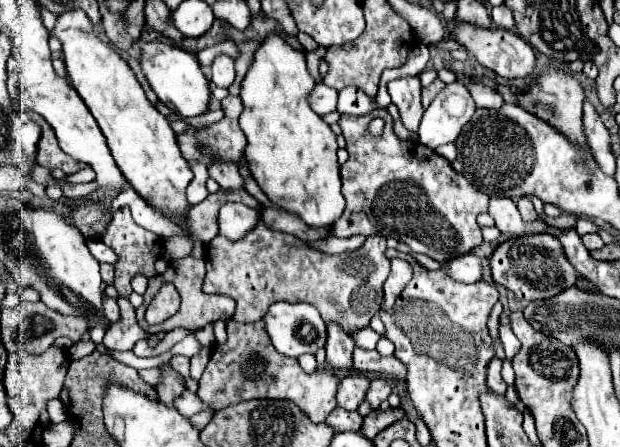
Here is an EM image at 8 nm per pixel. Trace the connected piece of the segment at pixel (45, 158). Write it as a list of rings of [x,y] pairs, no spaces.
[[[33,113],[31,117],[39,127],[41,127],[41,139],[37,143],[37,163],[47,167],[47,169],[61,169],[65,175],[71,175],[71,173],[77,173],[81,169],[85,169],[87,165],[81,163],[81,161],[75,161],[73,157],[69,157],[67,153],[61,151],[61,147],[57,145],[57,139],[53,137],[53,129],[49,129],[47,121]]]

